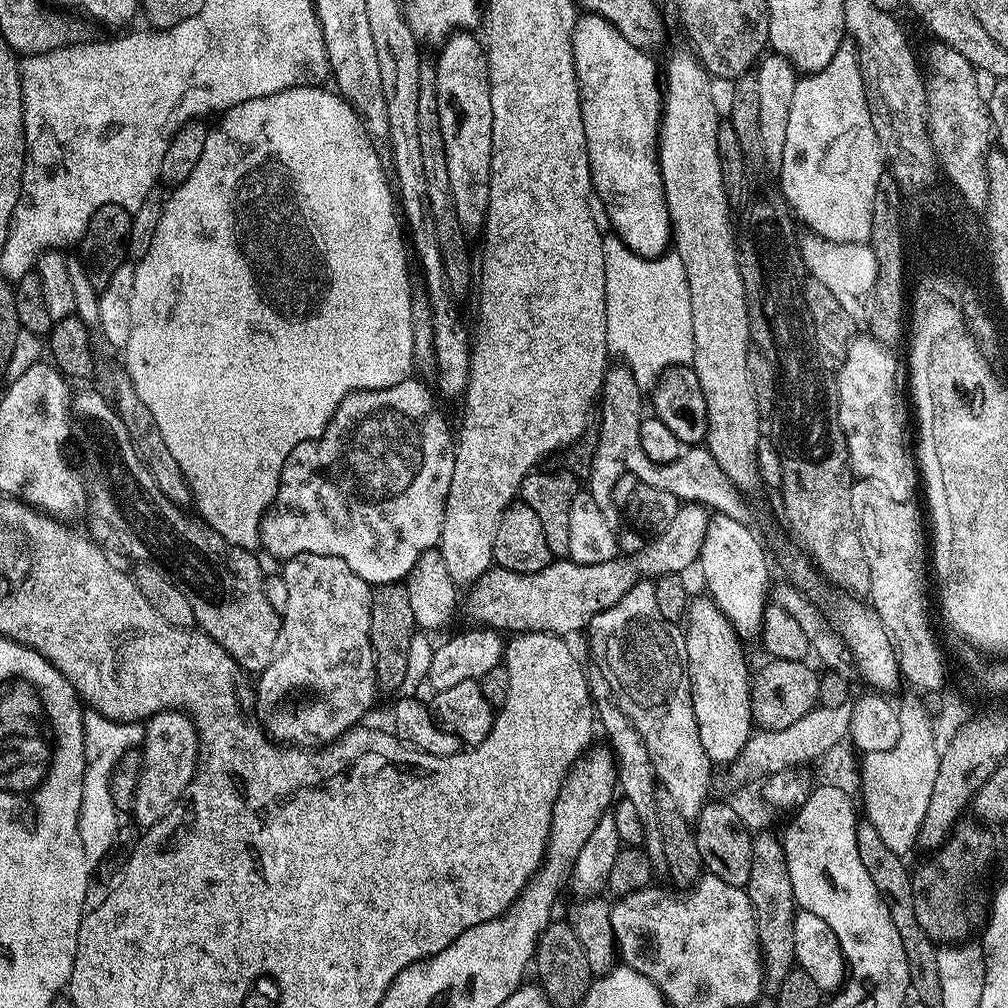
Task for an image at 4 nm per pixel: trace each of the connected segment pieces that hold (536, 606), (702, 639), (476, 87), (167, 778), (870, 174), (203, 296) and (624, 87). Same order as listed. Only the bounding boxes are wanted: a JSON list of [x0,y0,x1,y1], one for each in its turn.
[[468,503,709,638],[682,594,754,766],[434,30,494,234],[130,711,198,826],[778,44,886,244],[122,84,416,550],[570,14,674,260]]

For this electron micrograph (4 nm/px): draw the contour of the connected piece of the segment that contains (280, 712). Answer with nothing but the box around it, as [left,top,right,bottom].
[258,554,378,746]

